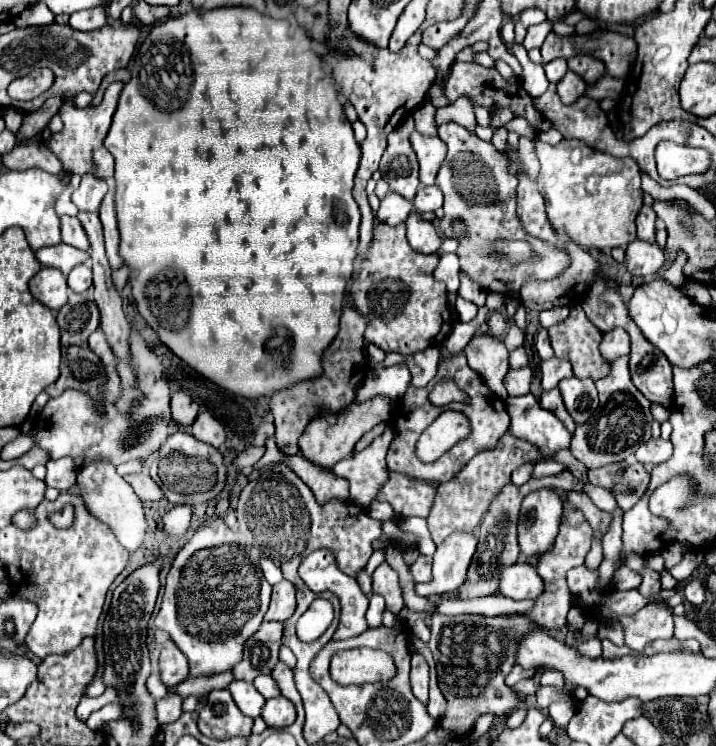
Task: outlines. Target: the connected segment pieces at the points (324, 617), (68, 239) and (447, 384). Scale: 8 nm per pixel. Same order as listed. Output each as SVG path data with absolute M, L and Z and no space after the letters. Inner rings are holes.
M315 599L311 607L297 621L297 635L301 641L319 639L333 621L333 605L327 599Z
M61 217L61 235L63 235L63 243L73 245L81 251L89 251L87 235L77 217Z
M443 379L441 383L437 383L433 389L431 389L431 393L429 393L429 401L433 403L433 405L439 405L439 407L445 407L447 405L447 399L455 399L455 401L469 401L469 397L467 395L463 395L463 391L457 387L457 385L453 385L453 381L451 379Z

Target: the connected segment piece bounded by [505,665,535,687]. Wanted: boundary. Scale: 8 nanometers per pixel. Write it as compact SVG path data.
M515 665L515 667L511 669L511 673L507 675L505 683L507 683L509 687L513 687L513 685L515 685L515 683L519 683L521 679L529 679L529 677L533 677L533 675L535 675L535 669L523 669L523 667Z

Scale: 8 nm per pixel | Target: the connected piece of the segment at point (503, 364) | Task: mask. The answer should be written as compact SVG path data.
M477 335L467 343L463 353L467 355L469 367L481 375L489 389L505 399L507 391L503 387L503 377L509 371L507 347L491 335Z

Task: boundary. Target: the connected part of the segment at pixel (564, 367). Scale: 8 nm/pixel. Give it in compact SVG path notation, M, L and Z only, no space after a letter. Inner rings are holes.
M551 357L547 361L541 363L541 373L543 373L543 389L553 389L557 387L557 383L565 377L571 377L573 371L571 371L571 363L563 357Z

